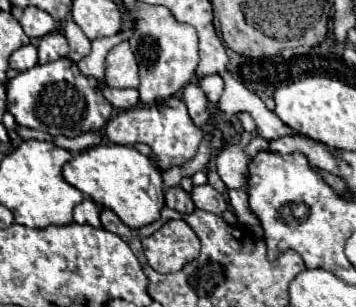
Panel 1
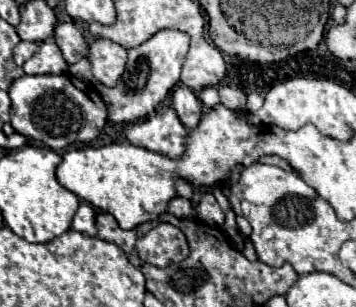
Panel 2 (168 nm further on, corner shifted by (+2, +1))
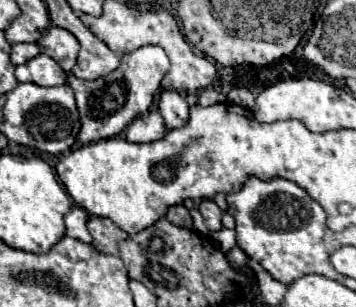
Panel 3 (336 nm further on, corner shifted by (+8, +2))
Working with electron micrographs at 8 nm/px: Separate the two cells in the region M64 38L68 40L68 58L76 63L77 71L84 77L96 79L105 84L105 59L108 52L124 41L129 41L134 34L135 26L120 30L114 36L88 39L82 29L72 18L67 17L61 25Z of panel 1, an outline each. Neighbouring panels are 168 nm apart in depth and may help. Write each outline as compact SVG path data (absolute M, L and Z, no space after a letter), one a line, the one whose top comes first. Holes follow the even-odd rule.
M67 17L64 23L62 23L61 29L64 38L68 40L68 58L70 58L70 60L74 63L78 63L81 59L89 55L89 51L91 50L91 39L86 37L86 34L83 33L82 29L76 25L76 22L73 21L72 18Z
M135 26L129 29L120 30L114 36L98 37L91 40L91 50L89 55L76 63L77 71L80 71L84 77L96 79L96 81L105 84L105 59L108 52L124 41L129 41L134 34Z

